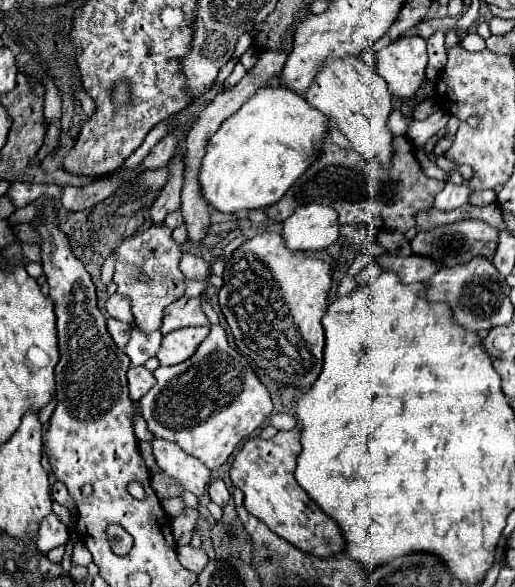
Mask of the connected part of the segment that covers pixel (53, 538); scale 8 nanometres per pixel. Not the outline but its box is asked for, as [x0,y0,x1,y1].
[35,514,69,554]

